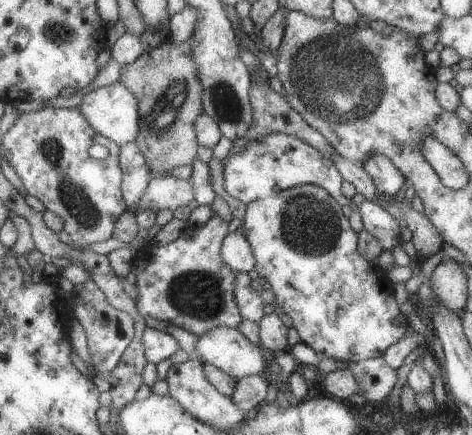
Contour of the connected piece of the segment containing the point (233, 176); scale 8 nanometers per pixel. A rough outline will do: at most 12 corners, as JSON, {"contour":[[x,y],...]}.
{"contour":[[292,135],[246,141],[223,168],[245,206],[305,184],[340,206],[334,163]]}

